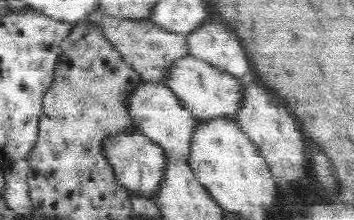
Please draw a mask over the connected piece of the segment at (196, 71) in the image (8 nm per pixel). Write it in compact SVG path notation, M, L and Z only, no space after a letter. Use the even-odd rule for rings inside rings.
M188 57L180 61L171 79L163 83L177 94L184 107L202 122L209 120L235 120L245 100L248 99L248 88L243 82L230 73L213 68L213 65L200 61L195 57Z

